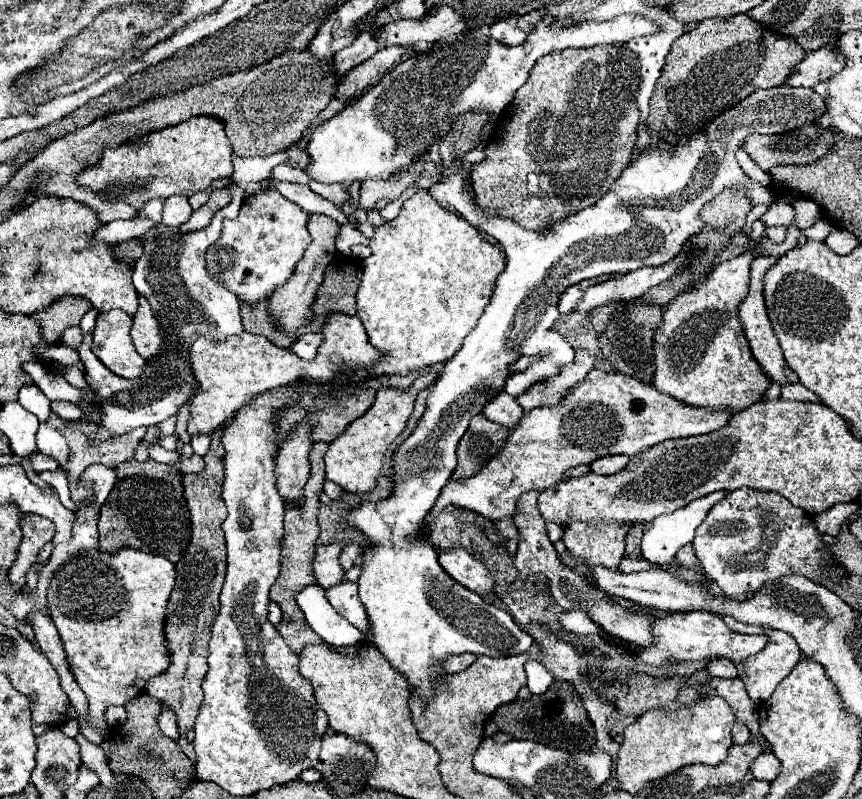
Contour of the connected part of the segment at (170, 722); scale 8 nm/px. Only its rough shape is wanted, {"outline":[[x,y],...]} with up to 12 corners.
{"outline":[[163,710],[159,728],[167,738],[179,740],[175,714]]}

